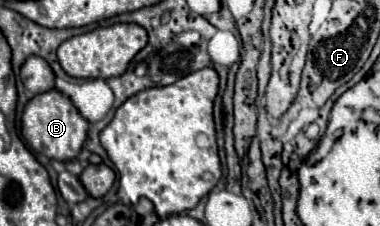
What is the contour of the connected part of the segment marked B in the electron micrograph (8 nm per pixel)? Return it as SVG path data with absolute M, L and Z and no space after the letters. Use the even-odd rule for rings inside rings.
M56 88L46 90L42 94L36 94L32 100L28 100L24 112L22 112L22 136L28 142L28 146L34 152L46 154L54 160L74 160L86 140L88 122L78 114L76 106Z

